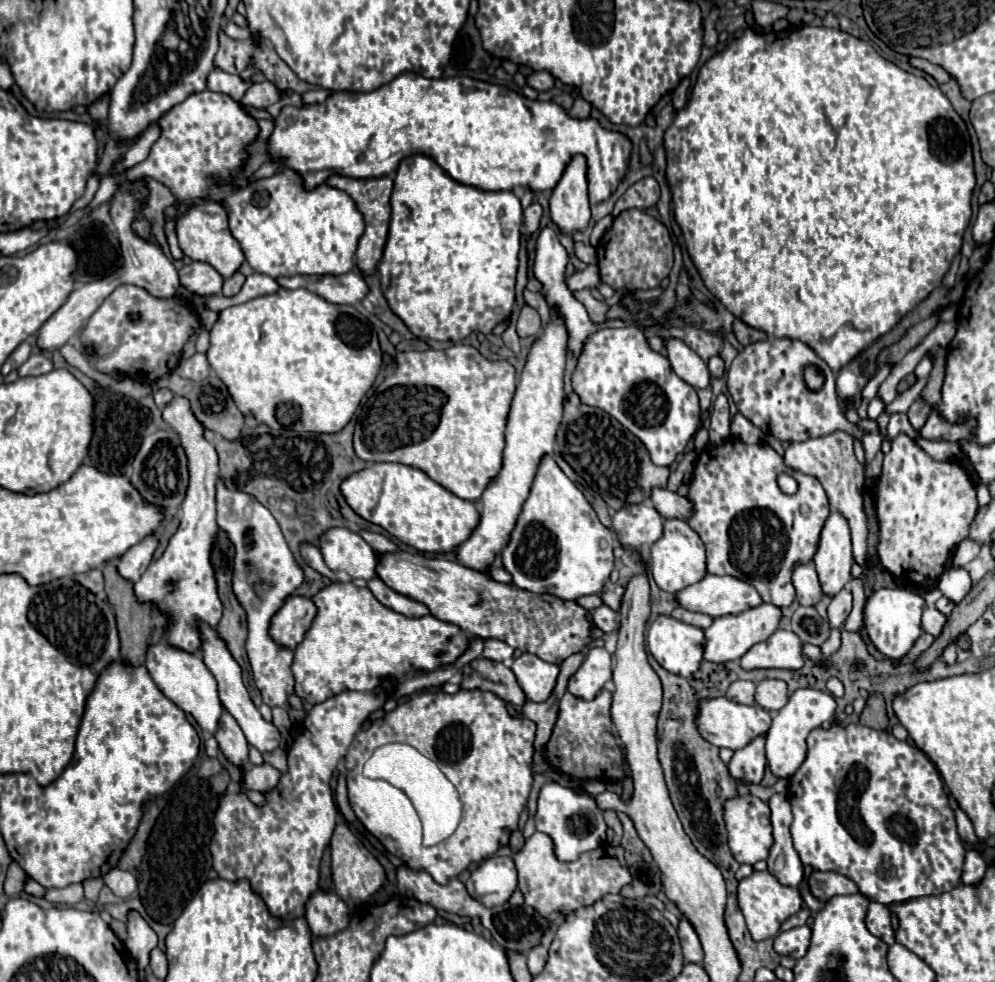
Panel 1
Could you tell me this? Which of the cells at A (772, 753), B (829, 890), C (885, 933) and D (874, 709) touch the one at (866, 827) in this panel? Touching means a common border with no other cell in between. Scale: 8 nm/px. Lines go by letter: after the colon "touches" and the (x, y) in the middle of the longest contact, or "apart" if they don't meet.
A: touches (806, 749)
B: touches (841, 875)
C: touches (879, 903)
D: touches (871, 727)

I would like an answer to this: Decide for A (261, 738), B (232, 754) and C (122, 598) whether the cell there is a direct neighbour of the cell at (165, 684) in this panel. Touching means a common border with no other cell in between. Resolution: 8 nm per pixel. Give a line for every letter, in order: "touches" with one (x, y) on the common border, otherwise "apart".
A: touches (215, 680)
B: touches (219, 722)
C: touches (147, 652)

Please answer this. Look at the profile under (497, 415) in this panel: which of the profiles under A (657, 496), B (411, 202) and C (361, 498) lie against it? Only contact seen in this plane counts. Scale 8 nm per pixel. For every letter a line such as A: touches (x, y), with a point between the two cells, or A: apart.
A: apart
B: touches (456, 342)
C: touches (428, 476)

